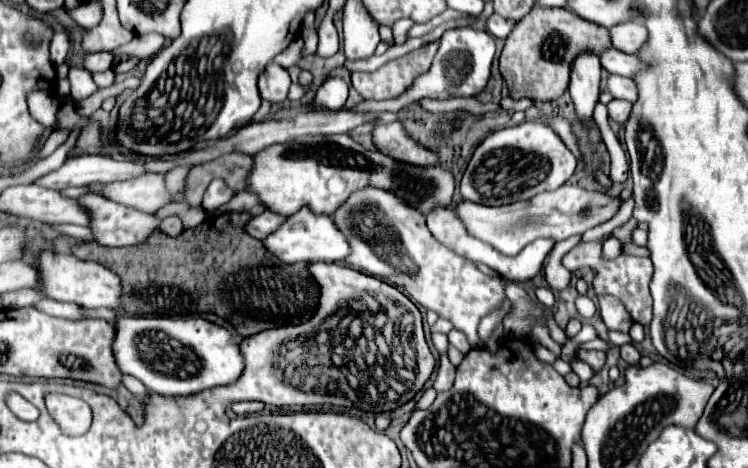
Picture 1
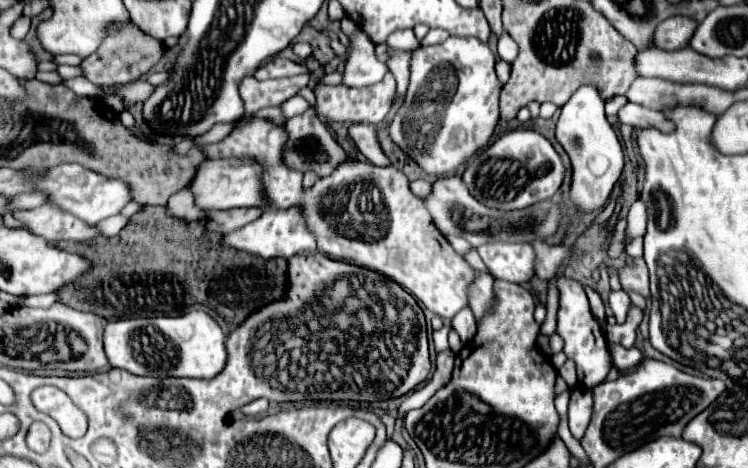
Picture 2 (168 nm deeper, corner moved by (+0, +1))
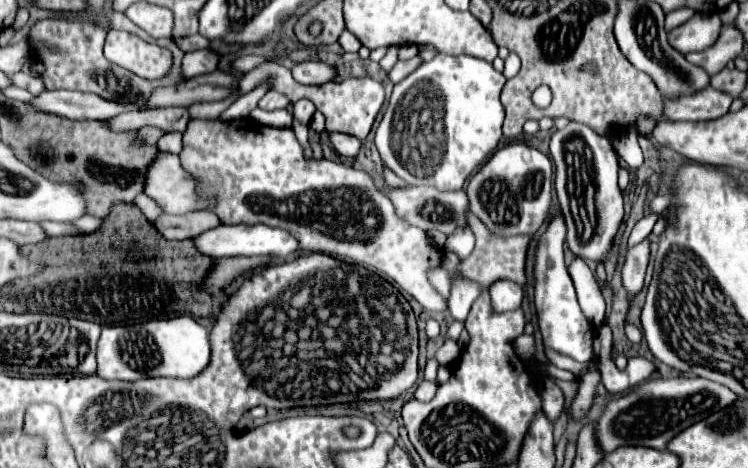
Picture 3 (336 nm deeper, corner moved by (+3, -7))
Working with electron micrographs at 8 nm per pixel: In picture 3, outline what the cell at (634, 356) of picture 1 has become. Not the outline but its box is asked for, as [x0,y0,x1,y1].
[622,240,650,304]

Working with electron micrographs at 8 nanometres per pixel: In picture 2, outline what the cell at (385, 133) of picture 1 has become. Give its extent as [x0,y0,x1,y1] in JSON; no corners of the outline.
[347,124,389,166]

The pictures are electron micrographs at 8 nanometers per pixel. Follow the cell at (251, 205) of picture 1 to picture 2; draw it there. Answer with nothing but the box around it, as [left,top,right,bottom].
[165,190,205,222]

